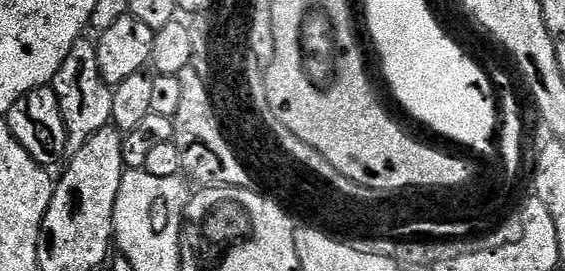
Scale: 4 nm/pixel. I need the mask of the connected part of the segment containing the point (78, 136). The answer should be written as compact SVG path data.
M80 40L72 48L53 83L55 95L61 104L61 116L65 120L70 145L75 148L84 146L98 130L108 126L113 112L113 90L101 76L95 51L96 43L87 41Z

